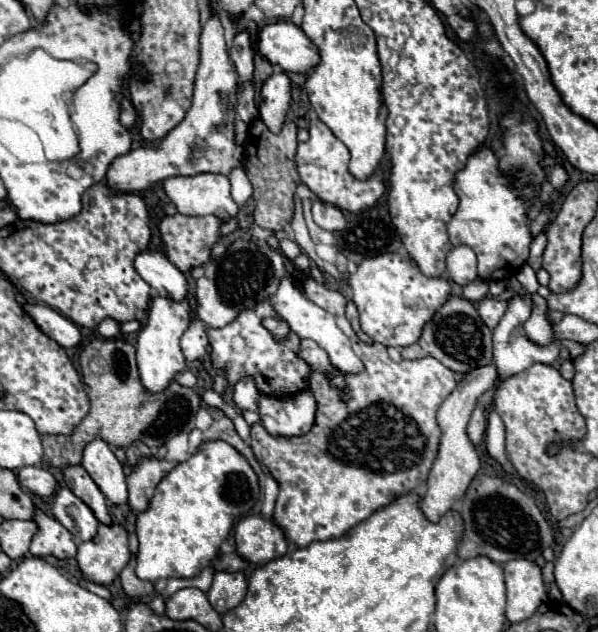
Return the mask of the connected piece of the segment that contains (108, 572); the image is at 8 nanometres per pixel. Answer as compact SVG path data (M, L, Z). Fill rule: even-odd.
M101 523L93 539L81 541L77 563L85 579L99 585L107 585L127 565L129 557L131 551L127 529L121 523Z

